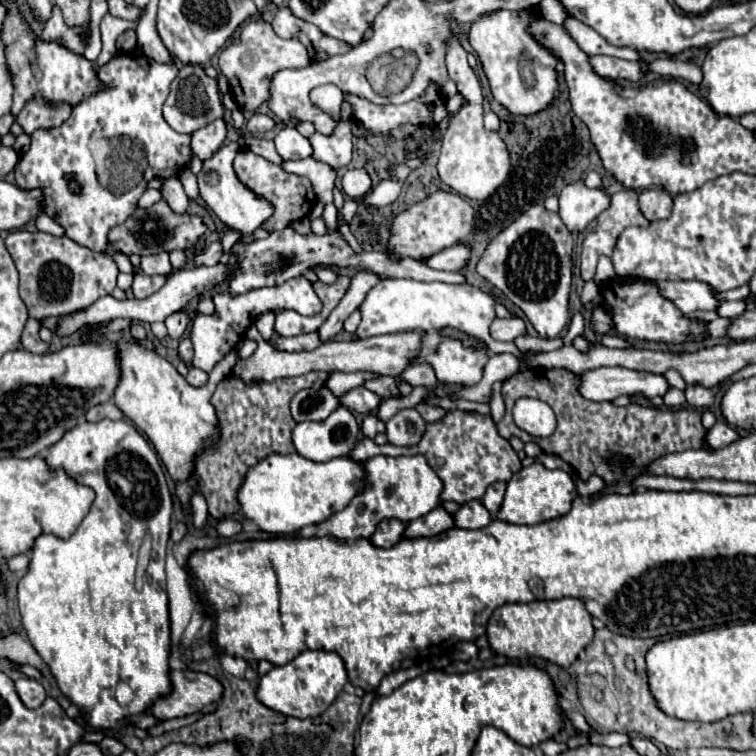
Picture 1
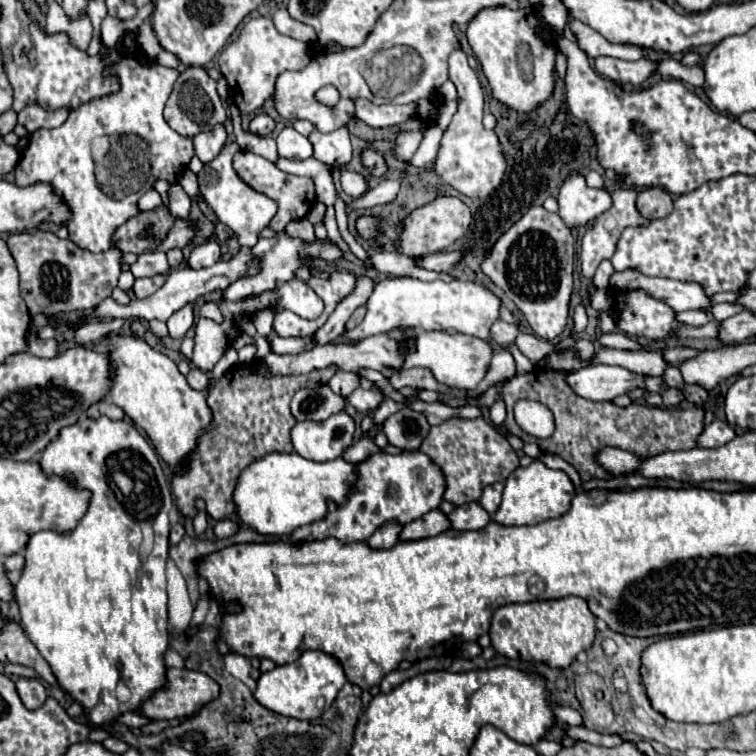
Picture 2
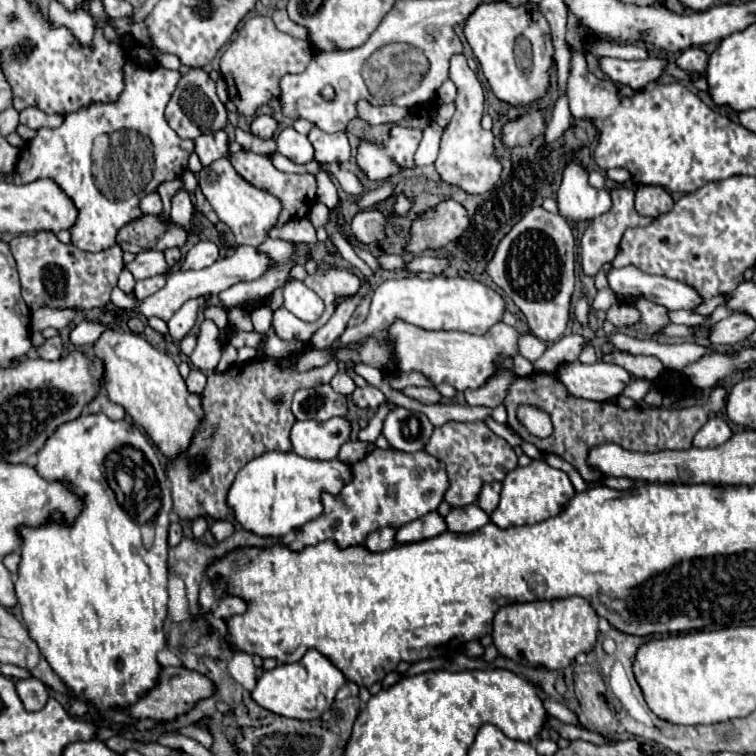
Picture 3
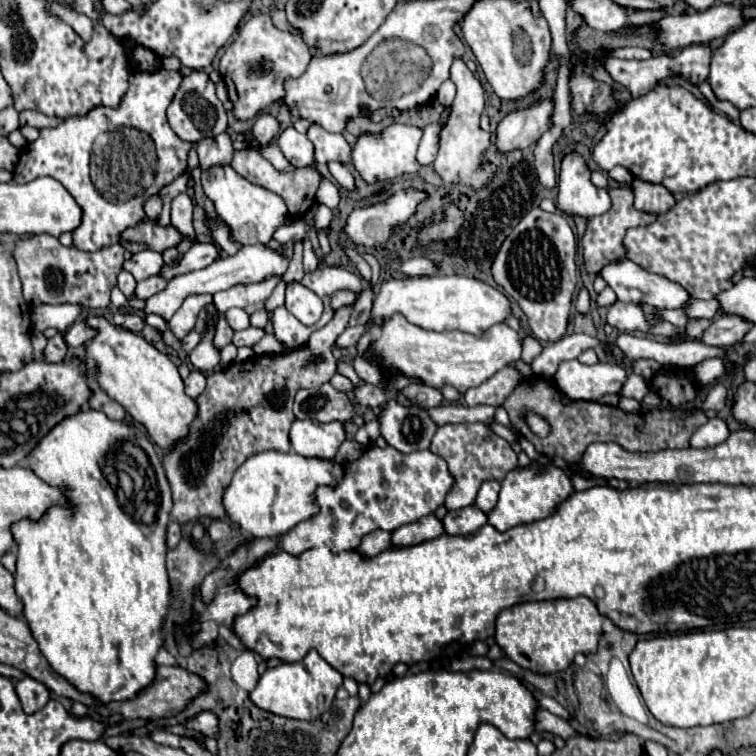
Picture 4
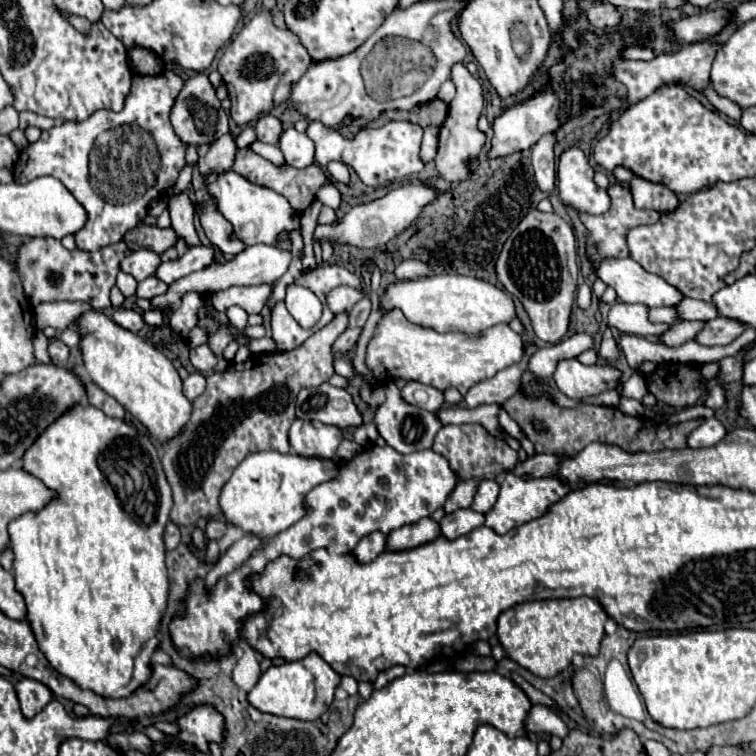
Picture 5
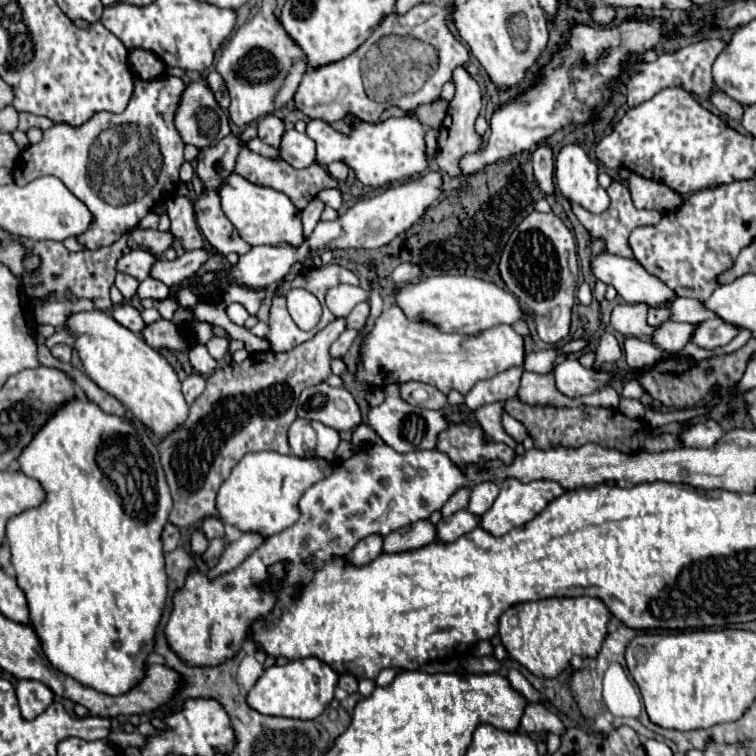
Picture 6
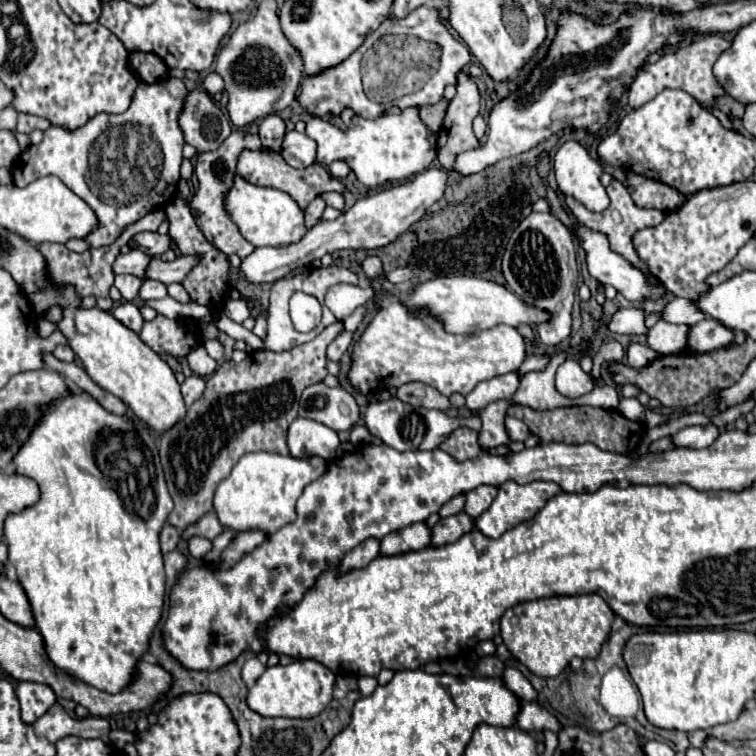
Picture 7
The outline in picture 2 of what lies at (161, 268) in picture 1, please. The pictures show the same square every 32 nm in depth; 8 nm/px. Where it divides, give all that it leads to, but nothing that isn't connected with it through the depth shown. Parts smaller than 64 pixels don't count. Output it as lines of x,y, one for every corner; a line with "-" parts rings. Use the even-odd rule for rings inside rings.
150,252
150,254
142,254
138,258
136,264
130,266
132,274
136,278
142,278
142,276
156,276
156,274
168,274
172,268
168,264
168,258
166,258
166,252

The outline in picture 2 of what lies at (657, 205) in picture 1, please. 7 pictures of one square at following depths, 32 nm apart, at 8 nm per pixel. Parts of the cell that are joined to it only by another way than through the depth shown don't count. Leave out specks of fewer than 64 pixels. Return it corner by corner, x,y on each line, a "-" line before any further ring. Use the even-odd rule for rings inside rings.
644,188
638,194
638,212
648,218
648,220
656,220
656,218
666,218
672,212
672,198
664,188

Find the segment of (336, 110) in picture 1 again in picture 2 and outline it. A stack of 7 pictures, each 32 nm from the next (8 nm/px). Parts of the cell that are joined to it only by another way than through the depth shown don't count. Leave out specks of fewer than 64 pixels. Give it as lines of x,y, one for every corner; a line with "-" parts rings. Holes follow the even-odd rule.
326,85
317,91
315,98
326,106
334,106
340,100
340,94
334,86

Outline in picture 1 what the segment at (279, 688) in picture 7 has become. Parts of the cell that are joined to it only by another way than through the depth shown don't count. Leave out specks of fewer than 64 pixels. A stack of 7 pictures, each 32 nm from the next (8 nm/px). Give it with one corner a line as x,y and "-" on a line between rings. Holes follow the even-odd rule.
304,650
292,662
284,666
274,666
268,674
264,674
260,678
256,696
264,706
284,716
308,718
308,716
316,716
324,712
342,692
346,682
348,682
346,666
344,666
344,660
336,652

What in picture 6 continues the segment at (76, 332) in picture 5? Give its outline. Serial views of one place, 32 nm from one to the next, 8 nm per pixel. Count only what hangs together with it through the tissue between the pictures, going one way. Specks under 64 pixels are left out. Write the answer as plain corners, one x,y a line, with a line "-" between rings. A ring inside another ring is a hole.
58,330
52,338
48,338
46,340
46,346
48,348
52,348
52,344
68,344
68,346
74,346
74,342
76,342
76,336
72,334
72,332
68,332
68,330

